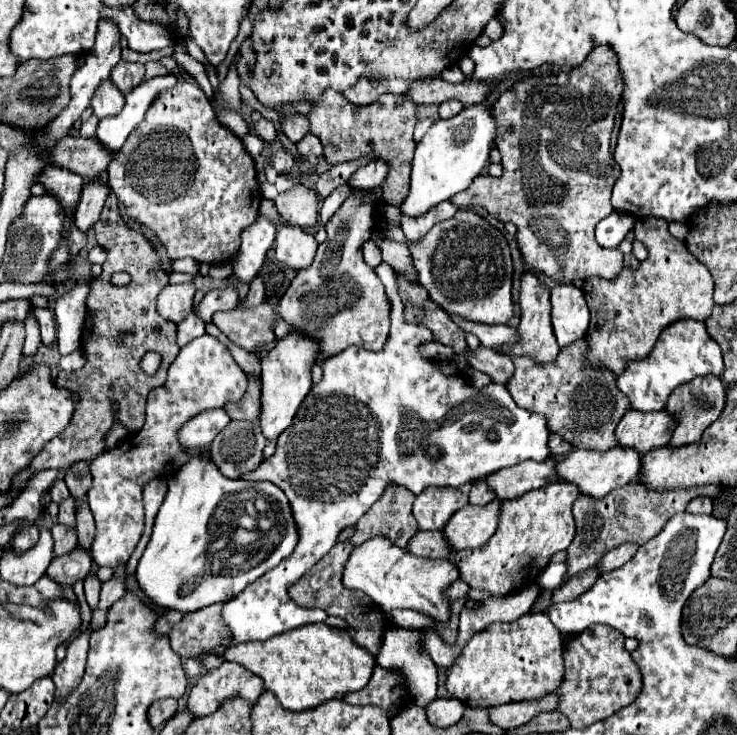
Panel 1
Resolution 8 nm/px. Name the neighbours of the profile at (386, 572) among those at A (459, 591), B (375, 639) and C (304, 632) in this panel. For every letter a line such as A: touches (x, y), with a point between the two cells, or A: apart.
A: touches (446, 589)
B: touches (358, 590)
C: apart

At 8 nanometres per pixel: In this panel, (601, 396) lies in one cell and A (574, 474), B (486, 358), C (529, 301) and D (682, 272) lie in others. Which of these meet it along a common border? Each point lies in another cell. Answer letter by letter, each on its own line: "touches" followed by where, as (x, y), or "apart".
A: touches (595, 449)
B: touches (513, 370)
C: touches (538, 361)
D: touches (594, 365)

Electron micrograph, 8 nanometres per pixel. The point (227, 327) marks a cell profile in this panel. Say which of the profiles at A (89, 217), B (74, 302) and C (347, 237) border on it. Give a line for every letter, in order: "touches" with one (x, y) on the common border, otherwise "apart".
A: apart
B: apart
C: touches (276, 312)

